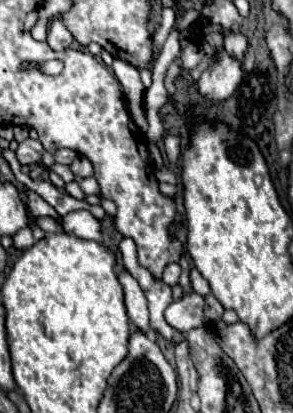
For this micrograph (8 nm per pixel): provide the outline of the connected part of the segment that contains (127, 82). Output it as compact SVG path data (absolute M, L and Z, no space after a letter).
M113 60L113 72L117 76L117 80L123 86L123 94L125 94L125 102L127 102L127 110L131 114L131 118L135 120L135 124L147 132L149 124L145 118L145 110L143 110L143 96L145 96L145 88L139 80L139 70L133 68L129 62L125 60Z

